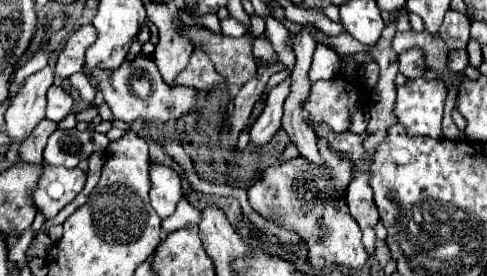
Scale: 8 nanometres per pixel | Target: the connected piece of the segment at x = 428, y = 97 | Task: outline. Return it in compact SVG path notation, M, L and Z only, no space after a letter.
M407 79L397 91L395 115L409 135L427 135L441 139L441 119L447 87L439 79Z

